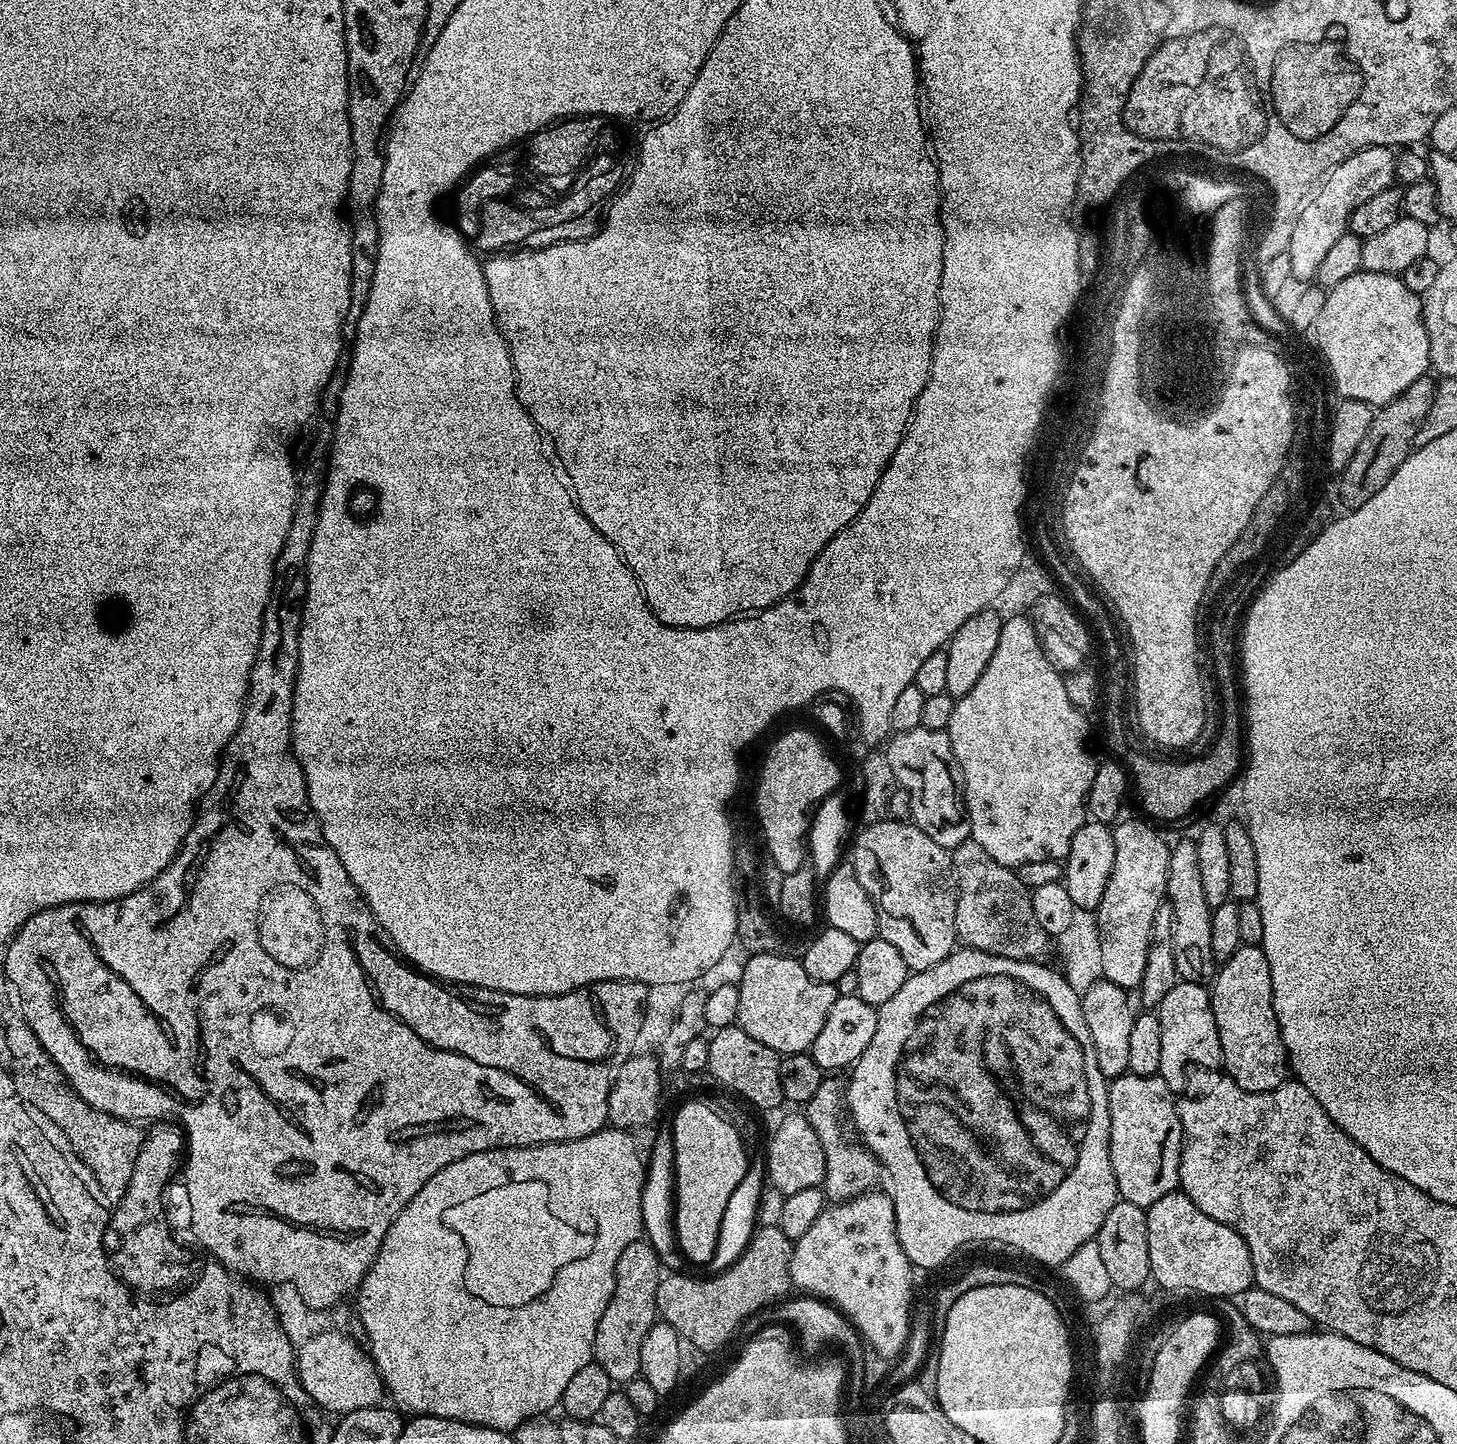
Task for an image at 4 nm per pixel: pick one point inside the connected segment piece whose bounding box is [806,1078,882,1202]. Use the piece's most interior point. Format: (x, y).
(853, 1169)

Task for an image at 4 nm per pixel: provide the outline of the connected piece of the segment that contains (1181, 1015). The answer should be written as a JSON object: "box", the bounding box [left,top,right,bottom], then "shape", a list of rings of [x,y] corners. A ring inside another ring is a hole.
{"box":[1158,980,1224,1094],"shape":[[[1180,980],[1158,1005],[1162,1022],[1162,1062],[1158,1075],[1174,1094],[1183,1093],[1190,1066],[1213,1070],[1221,1067],[1224,1055],[1218,1038],[1218,1026],[1212,1013],[1212,997],[1203,984]],[[1192,1064],[1192,1065],[1188,1065]]]}

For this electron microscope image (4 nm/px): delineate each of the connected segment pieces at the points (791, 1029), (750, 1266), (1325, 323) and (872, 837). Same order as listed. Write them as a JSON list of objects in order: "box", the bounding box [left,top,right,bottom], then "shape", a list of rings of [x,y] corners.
[{"box":[738,952,838,1054],"shape":[[[775,952],[749,955],[738,987],[738,1026],[746,1030],[750,1038],[758,1038],[762,1046],[770,1046],[770,1050],[781,1054],[811,1049],[838,995],[835,984],[823,984],[810,978],[799,959],[791,960],[788,954]]]},{"box":[656,1222,793,1354],"shape":[[[768,1222],[765,1228],[756,1228],[744,1253],[724,1271],[705,1275],[705,1280],[680,1276],[684,1274],[665,1275],[656,1295],[659,1319],[674,1326],[680,1338],[689,1339],[699,1349],[715,1354],[739,1330],[740,1324],[742,1328],[749,1316],[763,1312],[789,1295],[788,1288],[793,1287],[790,1278],[793,1243],[775,1223]]]},{"box":[1318,272,1430,406],"shape":[[[1355,272],[1350,278],[1327,289],[1325,306],[1318,315],[1320,343],[1330,359],[1336,376],[1331,383],[1345,400],[1357,400],[1373,406],[1383,406],[1402,394],[1406,386],[1421,380],[1430,368],[1430,338],[1424,325],[1424,305],[1421,297],[1406,290],[1400,276]]]},{"box":[850,818,958,973],"shape":[[[885,818],[873,824],[864,824],[861,829],[852,844],[850,863],[854,874],[858,874],[858,882],[862,882],[862,890],[866,890],[876,904],[879,939],[897,948],[909,973],[930,970],[930,966],[942,962],[958,944],[954,926],[956,890],[950,879],[952,858],[949,849],[938,846],[934,838],[926,838],[926,834],[922,834],[915,824],[903,820]]]}]

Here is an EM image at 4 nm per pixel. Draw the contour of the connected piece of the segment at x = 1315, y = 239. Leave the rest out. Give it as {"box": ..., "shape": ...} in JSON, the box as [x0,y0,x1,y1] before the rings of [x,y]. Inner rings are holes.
{"box":[1288,144,1396,282],"shape":[[[1374,144],[1370,148],[1363,148],[1350,158],[1346,158],[1324,177],[1322,183],[1315,189],[1308,205],[1298,214],[1294,222],[1294,234],[1290,234],[1288,257],[1292,263],[1295,279],[1303,282],[1311,281],[1318,272],[1318,265],[1324,255],[1348,231],[1348,219],[1366,198],[1379,194],[1381,190],[1393,187],[1396,180],[1396,156],[1391,147]]]}

